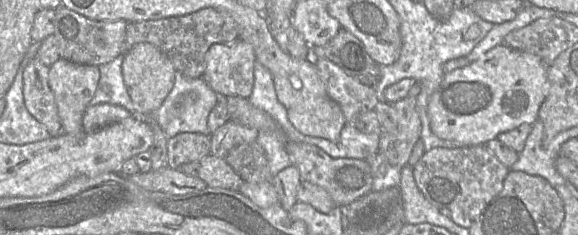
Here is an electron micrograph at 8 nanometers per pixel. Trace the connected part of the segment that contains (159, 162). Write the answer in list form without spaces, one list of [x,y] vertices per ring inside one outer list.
[[[148,42],[134,45],[124,55],[122,76],[128,94],[135,110],[149,123],[153,132],[153,143],[149,149],[152,170],[159,170],[167,166],[168,139],[155,119],[155,112],[160,108],[167,95],[170,93],[175,81],[175,68],[168,57],[157,47]]]

